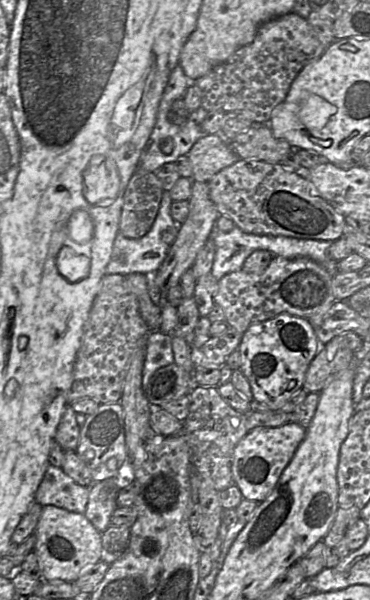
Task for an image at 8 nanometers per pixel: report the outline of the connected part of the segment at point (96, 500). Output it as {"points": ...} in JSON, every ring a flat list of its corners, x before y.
{"points":[[126,459,116,476,90,486,89,502,84,514,101,533,110,526,112,513,117,508,118,493,134,479,133,465,130,459]]}

